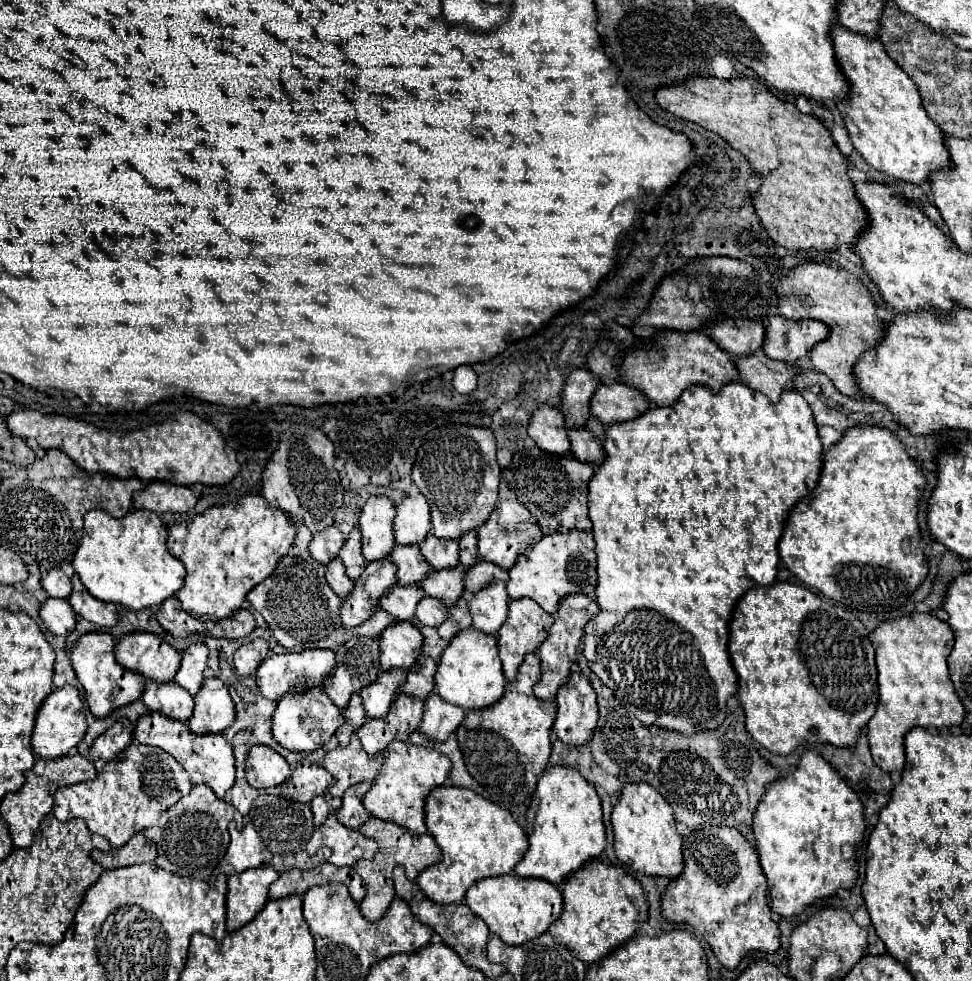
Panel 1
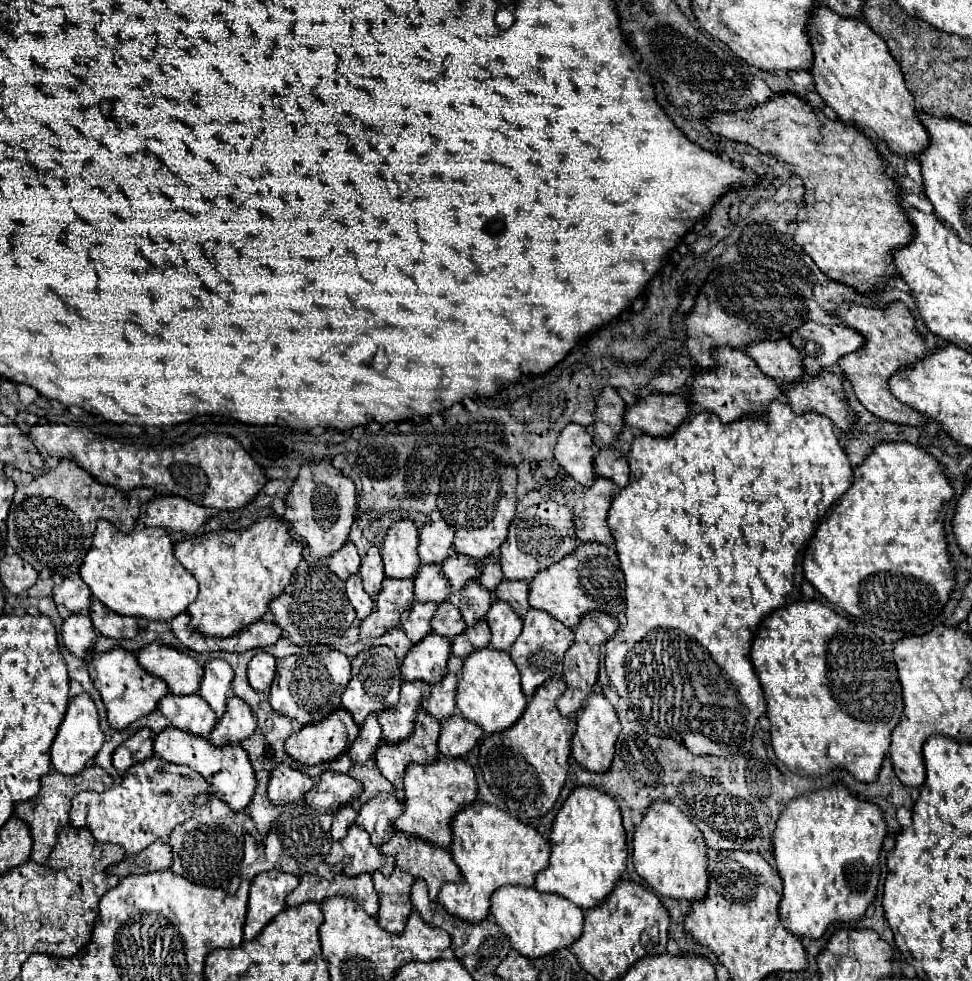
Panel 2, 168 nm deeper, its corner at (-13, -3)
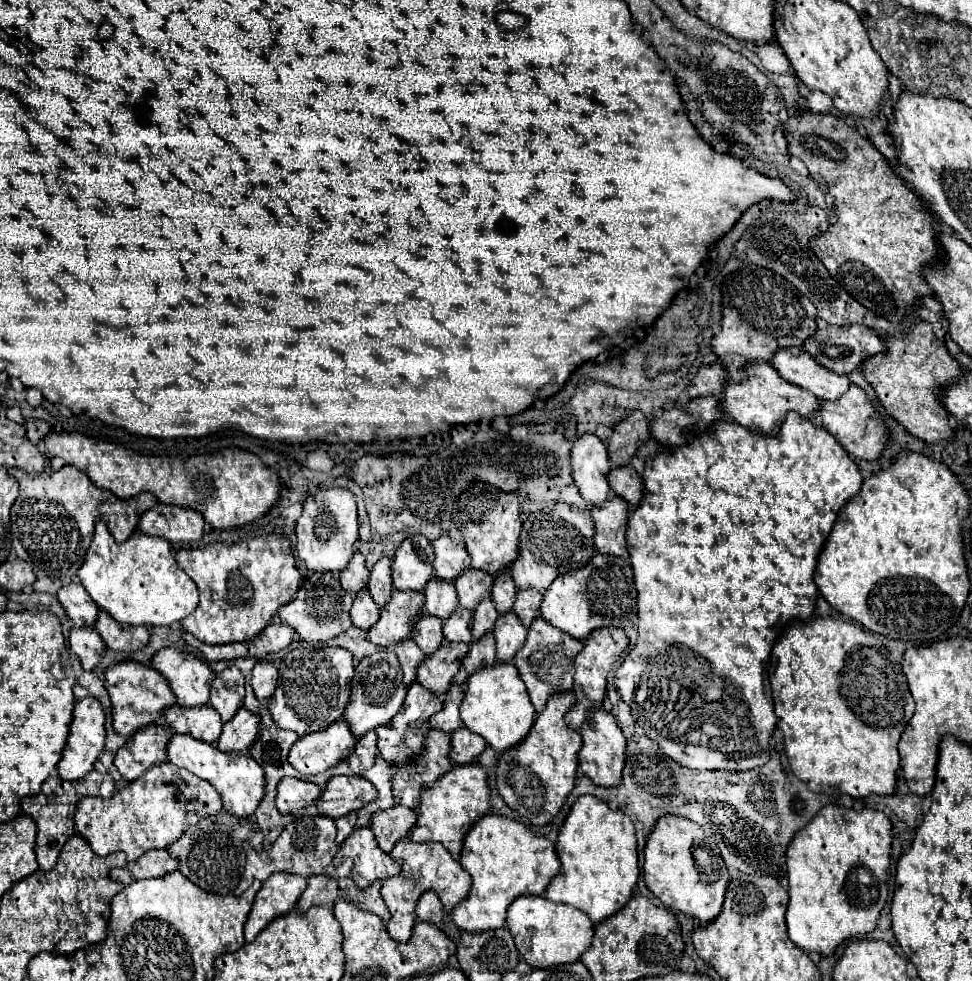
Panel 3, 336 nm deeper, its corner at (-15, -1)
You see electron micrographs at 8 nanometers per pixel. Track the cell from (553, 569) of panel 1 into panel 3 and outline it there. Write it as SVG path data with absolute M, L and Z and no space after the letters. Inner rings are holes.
M597 553L587 565L559 575L543 595L541 615L553 627L575 639L587 639L597 627L633 627L637 617L637 591L627 559Z

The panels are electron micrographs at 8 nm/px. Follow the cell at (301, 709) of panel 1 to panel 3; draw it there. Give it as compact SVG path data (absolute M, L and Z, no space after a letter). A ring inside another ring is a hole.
M339 719L335 725L323 729L323 733L311 733L297 739L289 751L289 763L301 775L317 775L349 757L355 743L357 739L347 721Z

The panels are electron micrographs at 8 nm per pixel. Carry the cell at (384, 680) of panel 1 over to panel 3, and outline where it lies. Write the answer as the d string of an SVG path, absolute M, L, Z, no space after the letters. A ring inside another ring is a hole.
M413 681L407 689L407 697L405 697L405 703L403 703L403 709L399 711L399 715L395 715L387 725L381 725L377 731L379 735L379 753L385 761L389 763L397 763L397 765L405 765L409 761L413 761L413 757L417 757L421 753L421 745L425 741L425 735L427 735L427 729L429 729L429 717L433 713L437 713L439 709L443 707L441 699L431 693L429 689L425 689L421 683Z

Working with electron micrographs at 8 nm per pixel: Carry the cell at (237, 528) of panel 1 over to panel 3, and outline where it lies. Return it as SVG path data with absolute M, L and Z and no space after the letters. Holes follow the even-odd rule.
M269 533L249 537L247 541L233 545L211 543L205 547L181 549L175 559L179 567L197 583L201 593L197 609L181 621L181 627L209 645L247 641L261 633L261 629L271 623L277 609L295 597L301 581L287 535ZM235 577L243 577L243 581L251 585L251 593L239 593L239 597L247 597L243 605L235 605L235 601L231 601L231 593L235 593L235 589L231 589L231 581L235 581Z

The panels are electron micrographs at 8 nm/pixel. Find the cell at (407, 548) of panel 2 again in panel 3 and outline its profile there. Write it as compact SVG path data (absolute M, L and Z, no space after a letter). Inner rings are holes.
M409 535L401 541L391 563L393 587L407 591L423 591L425 583L433 577L433 547L423 535Z

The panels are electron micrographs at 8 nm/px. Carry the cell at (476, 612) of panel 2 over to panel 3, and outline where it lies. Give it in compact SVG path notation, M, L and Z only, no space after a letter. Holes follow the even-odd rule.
M491 599L481 601L481 603L477 605L477 609L473 611L473 627L471 627L473 639L479 639L479 637L485 635L487 631L491 631L497 617L499 617L499 613L497 613L497 609L495 609L495 603L493 603Z

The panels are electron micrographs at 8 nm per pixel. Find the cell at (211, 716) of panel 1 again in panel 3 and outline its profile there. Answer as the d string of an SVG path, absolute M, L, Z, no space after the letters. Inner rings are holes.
M241 707L231 721L223 725L223 733L217 741L221 751L243 751L247 753L259 733L259 717Z

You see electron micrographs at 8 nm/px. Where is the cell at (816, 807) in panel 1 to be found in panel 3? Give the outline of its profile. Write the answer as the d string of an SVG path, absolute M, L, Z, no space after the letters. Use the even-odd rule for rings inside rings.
M827 803L807 829L799 829L787 847L787 933L805 951L831 955L849 937L865 937L877 925L887 901L891 865L891 821L873 809L845 809Z

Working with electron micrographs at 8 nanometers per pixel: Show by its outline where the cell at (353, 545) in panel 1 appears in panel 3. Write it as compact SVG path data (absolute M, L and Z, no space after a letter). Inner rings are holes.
M381 557L381 559L373 565L371 575L369 575L369 585L367 585L367 589L369 589L373 601L375 601L379 607L383 607L383 605L389 601L391 591L393 591L389 565L391 565L391 559L389 559L389 557Z

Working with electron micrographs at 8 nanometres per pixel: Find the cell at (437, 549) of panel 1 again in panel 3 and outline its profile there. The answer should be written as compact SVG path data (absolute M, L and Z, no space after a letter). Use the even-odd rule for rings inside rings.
M471 567L467 569L467 573L463 573L463 577L459 577L459 581L455 581L459 603L469 611L473 611L481 599L491 595L491 587L493 587L493 577L489 573Z

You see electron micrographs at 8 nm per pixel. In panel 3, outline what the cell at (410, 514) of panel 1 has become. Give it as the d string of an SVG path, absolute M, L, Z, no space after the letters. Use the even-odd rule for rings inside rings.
M441 535L431 541L435 551L433 573L439 579L453 581L465 567L469 567L469 553L465 547L455 543L449 535Z

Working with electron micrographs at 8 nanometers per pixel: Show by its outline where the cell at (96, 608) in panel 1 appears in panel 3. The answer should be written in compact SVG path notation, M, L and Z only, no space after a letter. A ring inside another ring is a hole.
M103 609L97 615L95 629L99 631L99 635L103 637L107 647L113 651L137 651L149 641L147 627L143 627L143 625L139 625L139 627L117 625L117 621L111 621L111 617L107 617L107 613L103 613Z

